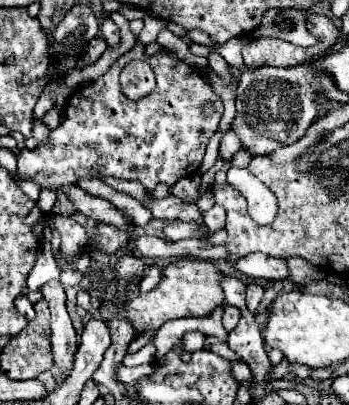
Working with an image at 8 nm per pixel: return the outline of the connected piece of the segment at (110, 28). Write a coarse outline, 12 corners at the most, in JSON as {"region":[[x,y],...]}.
{"region":[[110,17],[102,21],[100,31],[110,47],[118,47],[120,31]]}

